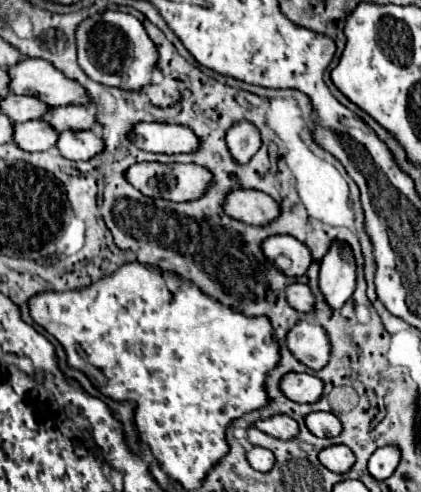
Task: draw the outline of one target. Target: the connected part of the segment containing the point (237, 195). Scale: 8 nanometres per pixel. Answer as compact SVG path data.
M232 190L226 198L224 212L236 220L242 220L252 226L266 226L270 220L278 218L278 202L258 190Z

